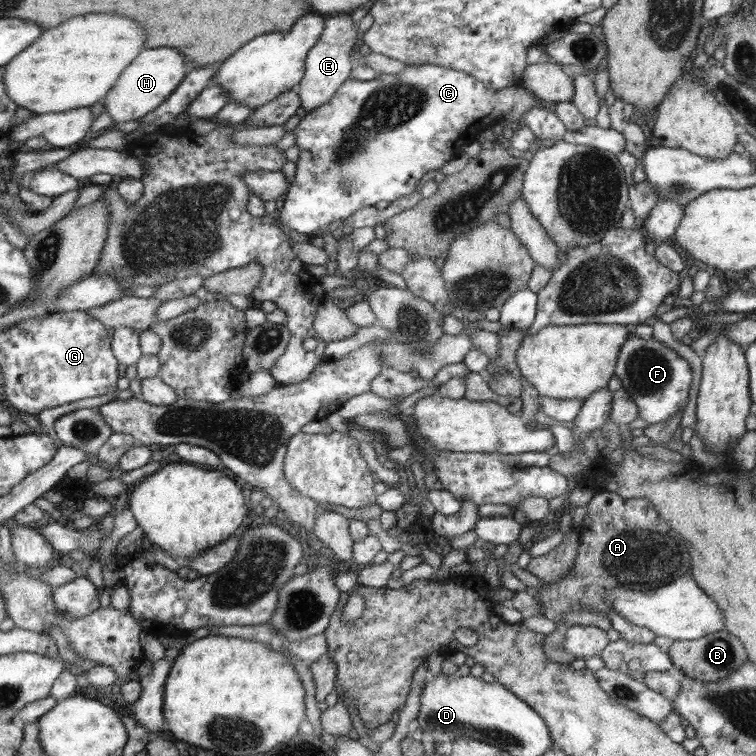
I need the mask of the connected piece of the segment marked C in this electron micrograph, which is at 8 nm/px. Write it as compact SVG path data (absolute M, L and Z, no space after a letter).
M414 64L406 65L404 70L400 70L398 73L384 73L378 74L375 79L369 81L348 79L344 83L344 88L340 88L340 96L336 96L336 100L329 100L328 103L323 104L309 113L303 113L299 124L291 132L296 137L294 146L300 150L298 160L296 160L296 174L294 181L288 188L288 191L280 201L280 205L274 216L274 219L280 221L281 227L286 230L296 230L300 234L311 235L316 230L324 229L330 222L334 220L346 219L349 216L355 214L356 211L364 209L364 207L374 207L378 202L386 201L393 203L396 200L403 199L404 196L412 195L420 178L430 172L430 170L436 170L440 166L444 166L446 162L450 162L462 144L468 144L470 140L477 140L480 132L486 130L486 128L493 127L495 124L501 122L504 118L508 120L509 127L516 126L521 123L523 114L531 108L551 108L555 110L554 105L547 103L546 101L540 101L534 97L527 89L522 86L516 88L503 88L493 89L484 81L477 79L470 73L460 72L460 70L452 70L452 68L442 68L442 66L436 66L436 64L422 64L422 66L414 66Z

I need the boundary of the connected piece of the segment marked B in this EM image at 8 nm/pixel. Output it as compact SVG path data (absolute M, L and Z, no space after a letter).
M726 629L711 632L698 640L673 641L667 653L673 662L676 674L682 674L704 683L726 679L726 676L739 670L750 659L739 637L730 634Z

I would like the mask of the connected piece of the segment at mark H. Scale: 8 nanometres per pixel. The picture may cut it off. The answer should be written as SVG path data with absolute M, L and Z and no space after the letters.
M174 48L144 50L115 80L114 86L107 92L108 96L103 98L105 111L114 124L139 120L158 108L179 87L188 72L187 58L182 58L182 54Z

